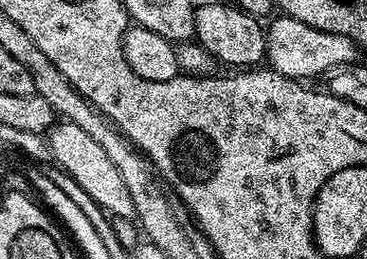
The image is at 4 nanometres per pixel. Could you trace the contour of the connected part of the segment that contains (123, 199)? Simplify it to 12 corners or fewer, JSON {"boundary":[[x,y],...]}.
{"boundary":[[78,124],[53,125],[46,141],[59,169],[104,213],[136,209],[110,156]]}

